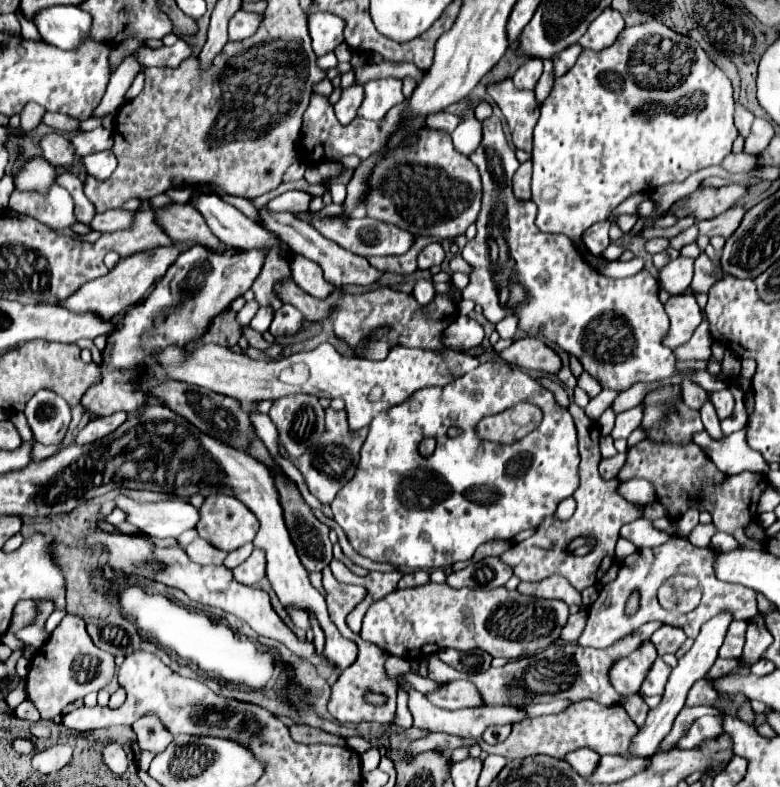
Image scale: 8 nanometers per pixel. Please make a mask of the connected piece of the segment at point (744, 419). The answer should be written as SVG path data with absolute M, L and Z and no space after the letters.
M728 387L734 395L735 408L732 415L720 422L721 429L726 435L734 433L734 431L740 431L746 427L748 423L748 413L746 413L746 405L744 405L744 393L738 391L736 387Z

